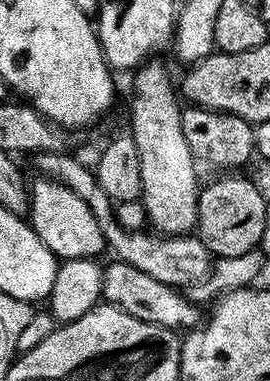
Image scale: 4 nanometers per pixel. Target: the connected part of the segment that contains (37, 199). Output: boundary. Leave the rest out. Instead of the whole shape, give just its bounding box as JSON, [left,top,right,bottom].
[28,179,107,261]

